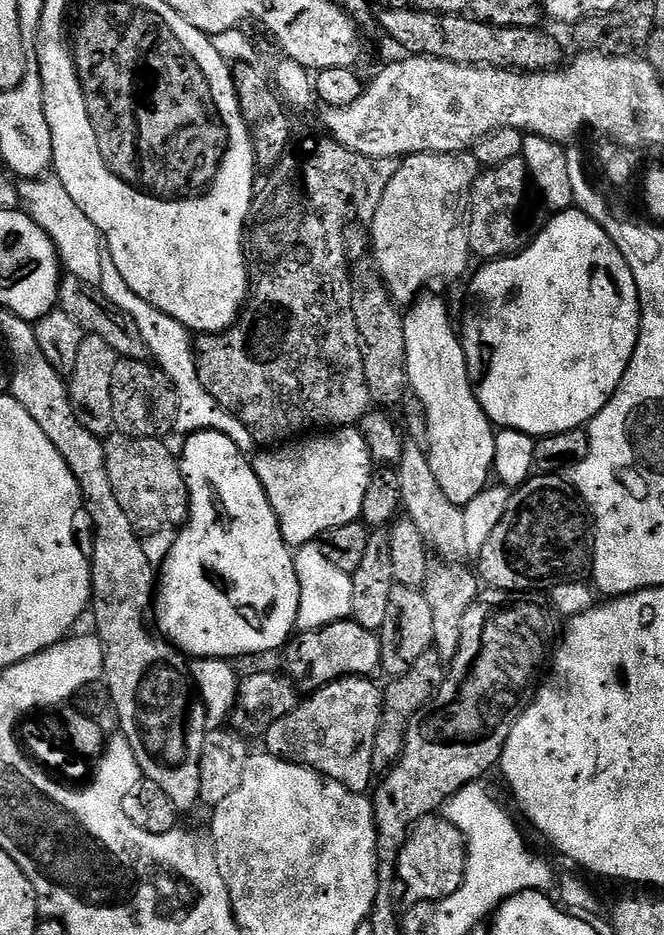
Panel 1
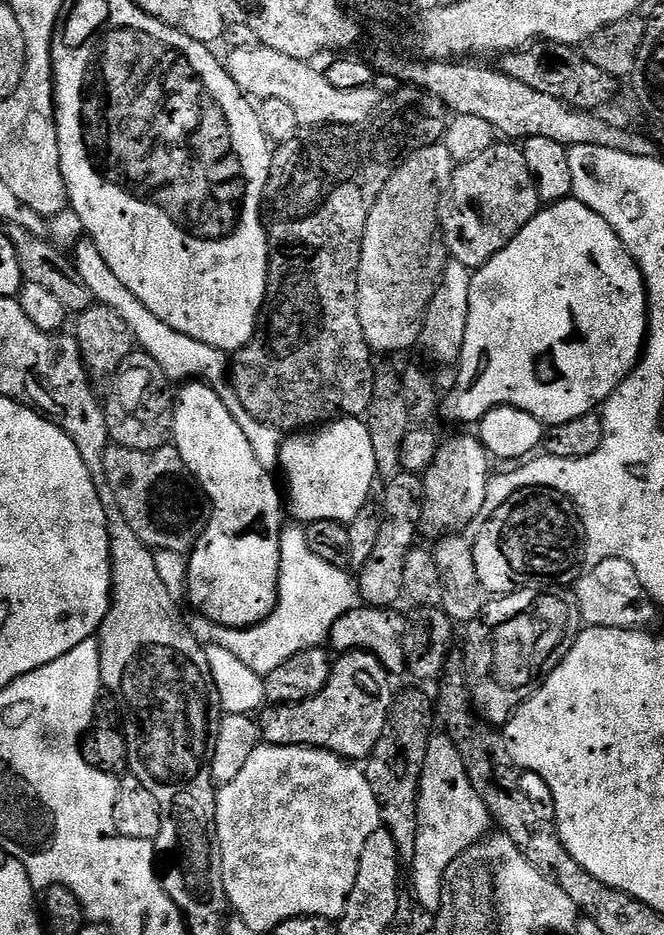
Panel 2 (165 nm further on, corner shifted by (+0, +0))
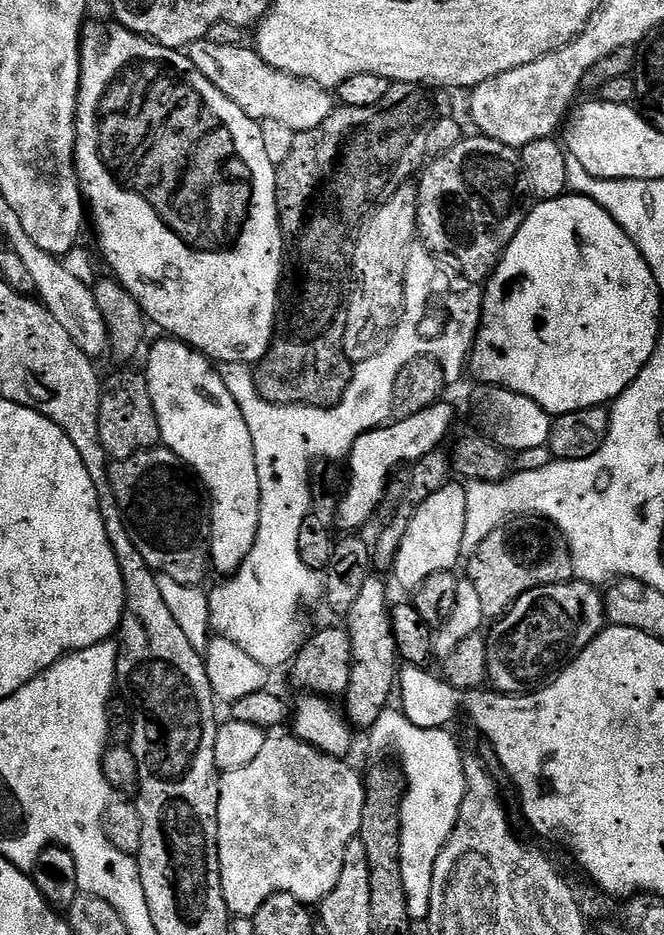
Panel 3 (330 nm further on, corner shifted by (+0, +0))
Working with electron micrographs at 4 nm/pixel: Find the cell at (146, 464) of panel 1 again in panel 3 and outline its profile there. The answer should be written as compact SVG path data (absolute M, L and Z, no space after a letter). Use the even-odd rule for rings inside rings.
M157 446L125 460L112 460L108 477L114 490L114 498L118 498L118 506L124 512L124 520L132 534L134 546L138 546L138 554L146 558L152 571L183 584L203 585L208 572L213 571L212 501L196 473L168 448Z

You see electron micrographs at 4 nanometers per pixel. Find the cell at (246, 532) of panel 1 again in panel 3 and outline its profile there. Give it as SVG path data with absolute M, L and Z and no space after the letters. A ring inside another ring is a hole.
M160 338L152 349L149 347L148 352L148 368L146 367L146 375L148 377L148 385L150 386L150 398L154 402L154 414L158 418L158 426L160 427L160 438L163 447L172 451L183 464L187 464L193 472L196 473L201 484L204 485L211 501L212 501L212 566L218 573L231 574L239 570L244 559L250 554L256 539L258 538L258 528L260 526L260 487L258 486L258 466L254 458L254 442L250 434L250 426L246 426L246 418L242 418L242 410L238 410L238 402L234 402L234 397L230 394L230 390L226 390L226 382L220 377L217 365L209 360L207 356L197 352L195 348L191 348L188 344L181 344L175 338Z

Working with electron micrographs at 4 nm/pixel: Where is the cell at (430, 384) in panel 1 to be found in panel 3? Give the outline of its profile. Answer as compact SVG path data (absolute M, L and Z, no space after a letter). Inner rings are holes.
M449 482L446 486L442 486L442 490L438 490L435 494L430 494L430 498L426 498L421 505L416 506L411 515L408 516L408 529L402 538L402 546L399 547L399 552L396 555L396 566L394 569L394 577L396 576L397 582L408 591L408 594L415 593L416 589L420 588L422 584L430 578L430 574L453 571L453 569L457 567L455 564L458 563L459 560L461 563L462 557L464 556L464 551L462 550L462 534L466 534L466 494L468 490L463 483L460 483L461 485L456 483L460 482Z

